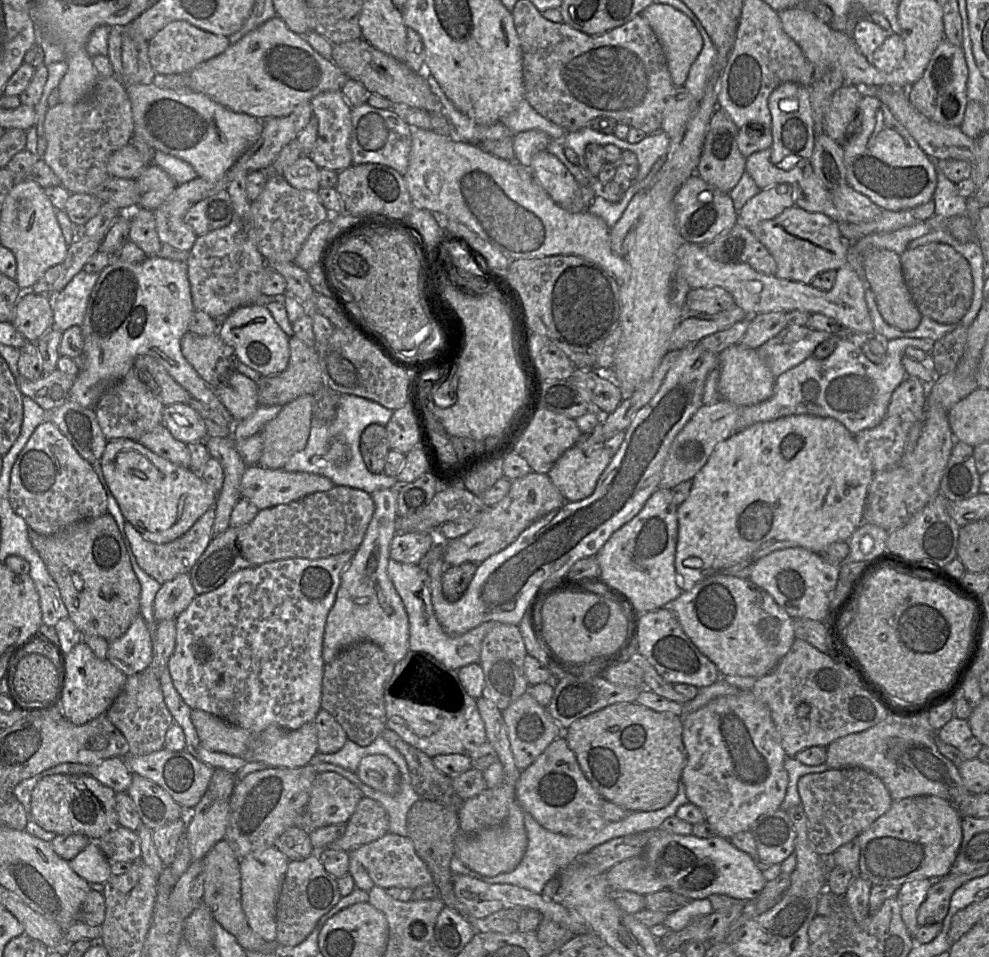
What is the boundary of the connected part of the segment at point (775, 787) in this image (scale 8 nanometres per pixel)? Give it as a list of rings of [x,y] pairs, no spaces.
[[[751,691],[718,697],[682,720],[683,743],[687,763],[682,781],[688,801],[702,810],[705,821],[717,836],[731,839],[743,831],[751,831],[757,820],[780,809],[785,798],[789,776],[784,767],[786,755],[768,707]]]

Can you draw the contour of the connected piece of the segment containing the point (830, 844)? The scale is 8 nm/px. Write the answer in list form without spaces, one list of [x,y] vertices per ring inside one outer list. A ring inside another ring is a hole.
[[[858,767],[829,769],[802,776],[797,783],[801,805],[807,816],[807,837],[813,850],[830,857],[840,846],[855,839],[886,813],[893,800],[882,780]]]

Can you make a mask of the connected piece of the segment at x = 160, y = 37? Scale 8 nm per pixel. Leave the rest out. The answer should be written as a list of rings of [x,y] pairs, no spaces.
[[[176,20],[149,40],[148,55],[156,74],[188,74],[199,64],[223,53],[230,45],[227,36],[204,31],[184,20]]]

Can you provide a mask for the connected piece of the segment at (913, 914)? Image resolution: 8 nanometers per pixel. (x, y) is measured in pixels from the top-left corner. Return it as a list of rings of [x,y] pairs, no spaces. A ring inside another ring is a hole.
[[[929,879],[907,881],[899,887],[896,897],[901,907],[901,918],[912,938],[919,929],[917,912],[930,887]]]

